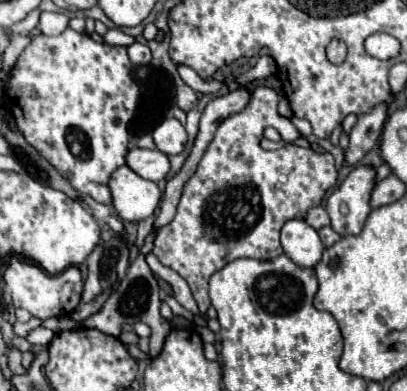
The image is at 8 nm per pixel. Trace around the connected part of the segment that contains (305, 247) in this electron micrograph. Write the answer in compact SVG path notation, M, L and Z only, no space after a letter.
M292 219L282 227L282 247L298 267L314 267L324 251L318 233L302 219Z

